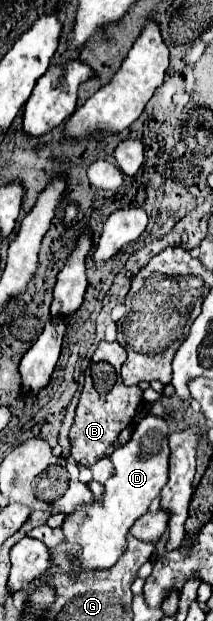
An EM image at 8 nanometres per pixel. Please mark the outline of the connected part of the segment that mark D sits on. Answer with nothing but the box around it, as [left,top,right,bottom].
[40,414,168,578]

